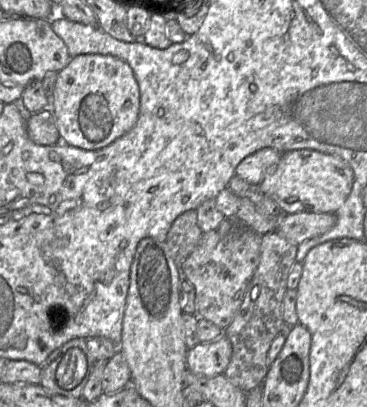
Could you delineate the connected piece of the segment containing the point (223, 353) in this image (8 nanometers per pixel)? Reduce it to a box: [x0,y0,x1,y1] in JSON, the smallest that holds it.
[187,334,232,377]

